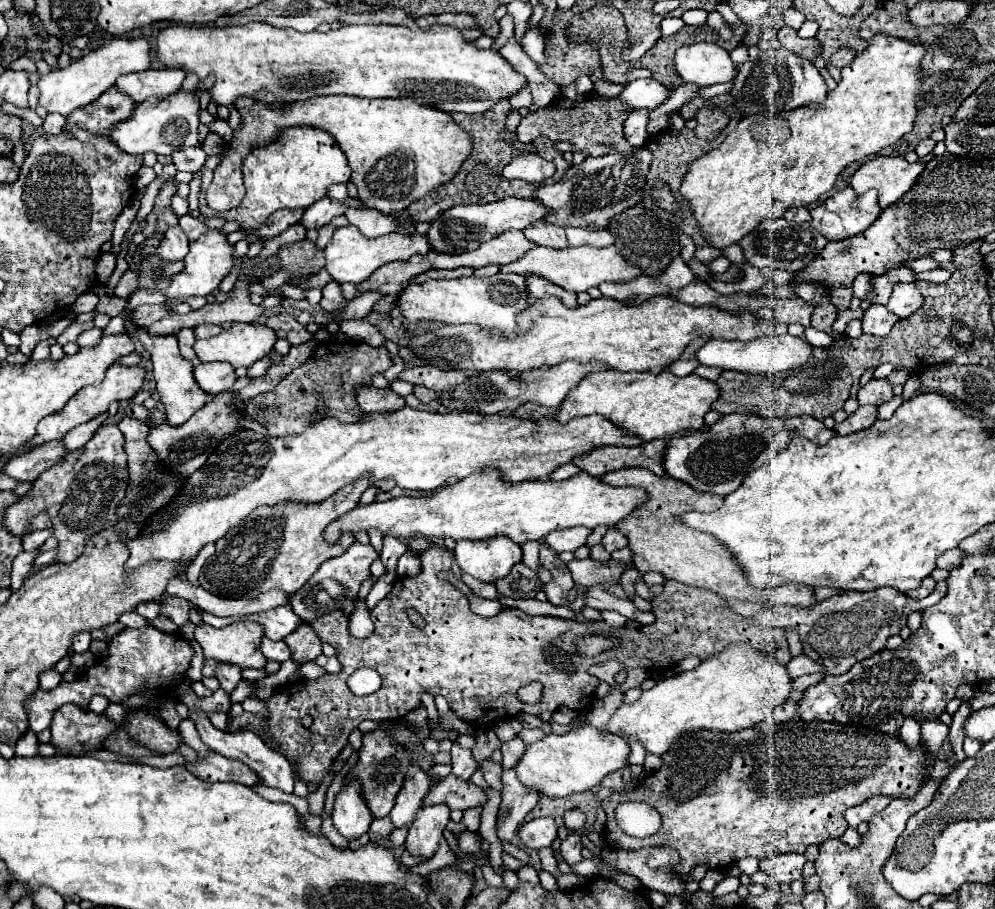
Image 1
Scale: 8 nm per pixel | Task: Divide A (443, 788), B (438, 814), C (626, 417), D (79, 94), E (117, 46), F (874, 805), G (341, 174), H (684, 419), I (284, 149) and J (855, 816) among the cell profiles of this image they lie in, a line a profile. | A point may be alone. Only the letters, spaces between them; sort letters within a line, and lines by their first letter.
A
B
C H
D E
F J
G I

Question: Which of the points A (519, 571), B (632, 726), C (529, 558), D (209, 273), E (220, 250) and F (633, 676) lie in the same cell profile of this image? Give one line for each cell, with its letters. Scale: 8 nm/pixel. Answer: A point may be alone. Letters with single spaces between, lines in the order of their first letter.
A
B
C
D E
F

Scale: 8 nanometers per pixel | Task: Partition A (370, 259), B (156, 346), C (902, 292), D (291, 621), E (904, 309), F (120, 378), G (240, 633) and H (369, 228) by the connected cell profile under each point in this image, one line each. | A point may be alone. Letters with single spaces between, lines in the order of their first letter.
A
B
C E
D
F
G
H

